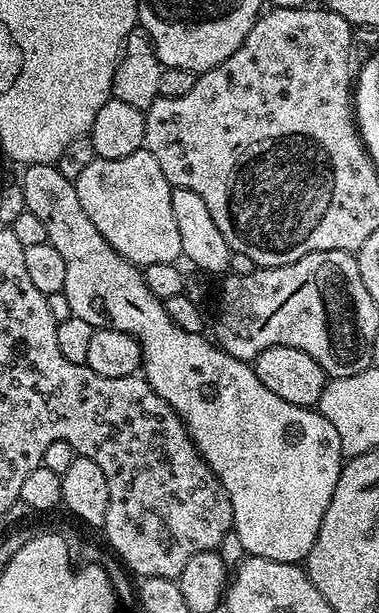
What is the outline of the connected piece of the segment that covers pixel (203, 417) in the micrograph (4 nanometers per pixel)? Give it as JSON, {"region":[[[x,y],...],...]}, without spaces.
{"region":[[[28,164],[25,165],[23,172],[26,173],[20,177],[20,183],[24,194],[24,202],[26,203],[26,211],[36,214],[36,218],[40,218],[40,222],[44,222],[48,243],[60,253],[60,258],[64,258],[64,291],[68,298],[71,316],[84,318],[84,322],[88,322],[96,330],[111,328],[136,337],[138,345],[142,348],[141,375],[145,376],[147,382],[152,386],[152,390],[156,390],[156,394],[160,394],[160,398],[164,398],[164,402],[168,402],[168,406],[172,406],[174,413],[185,424],[186,433],[190,435],[190,441],[193,442],[202,458],[208,462],[210,469],[218,475],[219,482],[222,483],[224,490],[230,495],[232,510],[234,511],[232,531],[240,538],[243,553],[264,558],[268,561],[284,562],[285,564],[301,563],[316,542],[320,522],[328,510],[328,502],[332,502],[336,482],[342,473],[344,457],[340,446],[340,434],[336,434],[336,426],[332,426],[332,422],[328,422],[328,418],[324,418],[321,412],[314,408],[292,406],[292,402],[284,402],[284,398],[272,394],[272,390],[268,390],[268,386],[264,386],[264,382],[260,382],[260,378],[256,378],[253,367],[247,361],[232,358],[232,354],[228,354],[223,348],[218,347],[213,339],[207,338],[205,340],[205,335],[202,332],[180,330],[180,326],[176,326],[176,322],[172,322],[172,318],[168,318],[168,310],[164,301],[156,298],[156,294],[152,294],[152,290],[148,290],[148,286],[142,277],[142,268],[120,255],[106,241],[104,234],[100,234],[96,230],[96,226],[92,226],[92,218],[88,218],[84,206],[80,206],[80,198],[74,189],[74,181],[64,178],[57,166],[54,164]]]}

